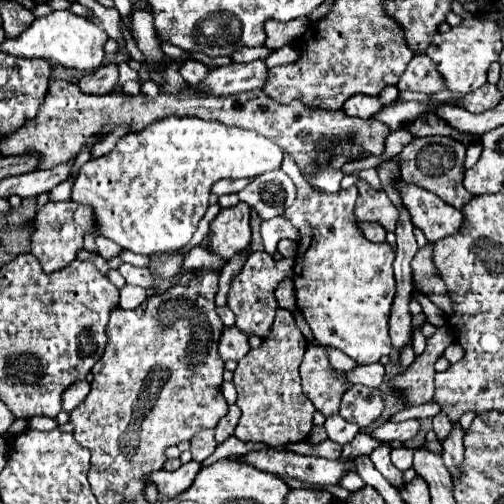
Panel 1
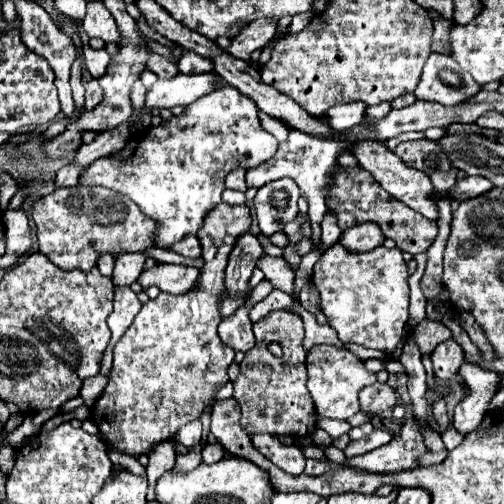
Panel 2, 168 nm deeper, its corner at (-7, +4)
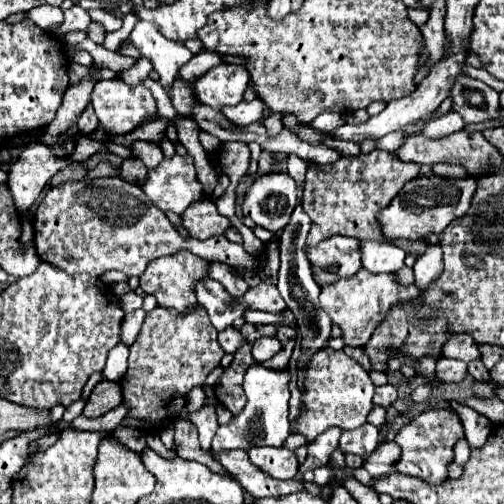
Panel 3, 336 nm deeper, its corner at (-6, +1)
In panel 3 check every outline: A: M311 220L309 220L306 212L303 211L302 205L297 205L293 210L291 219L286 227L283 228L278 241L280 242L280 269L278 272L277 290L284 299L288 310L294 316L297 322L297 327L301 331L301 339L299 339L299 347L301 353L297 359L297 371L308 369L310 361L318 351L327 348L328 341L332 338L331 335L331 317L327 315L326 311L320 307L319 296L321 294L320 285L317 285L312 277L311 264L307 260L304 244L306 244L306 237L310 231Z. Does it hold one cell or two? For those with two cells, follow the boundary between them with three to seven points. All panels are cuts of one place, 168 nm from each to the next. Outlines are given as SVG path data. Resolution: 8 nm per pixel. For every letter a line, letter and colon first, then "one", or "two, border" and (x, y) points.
A: one

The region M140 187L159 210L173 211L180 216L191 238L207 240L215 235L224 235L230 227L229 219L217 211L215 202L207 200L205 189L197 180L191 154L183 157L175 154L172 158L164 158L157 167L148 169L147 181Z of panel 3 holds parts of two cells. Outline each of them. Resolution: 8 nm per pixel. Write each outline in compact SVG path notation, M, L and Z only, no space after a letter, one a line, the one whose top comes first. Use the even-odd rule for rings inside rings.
M175 154L172 158L164 158L157 167L148 169L147 181L140 187L155 207L164 212L173 211L178 216L181 216L191 203L206 199L205 189L197 180L194 159L191 154L183 157Z
M207 198L191 203L180 217L189 237L195 239L207 240L215 235L224 235L230 227L229 219L223 217L215 202Z

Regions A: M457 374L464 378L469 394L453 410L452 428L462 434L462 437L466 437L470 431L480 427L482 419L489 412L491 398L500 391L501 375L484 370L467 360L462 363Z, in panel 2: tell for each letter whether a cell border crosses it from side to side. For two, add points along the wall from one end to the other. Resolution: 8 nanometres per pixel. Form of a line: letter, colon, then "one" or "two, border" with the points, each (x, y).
A: one

